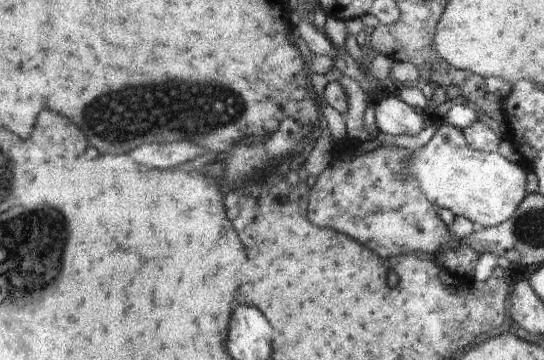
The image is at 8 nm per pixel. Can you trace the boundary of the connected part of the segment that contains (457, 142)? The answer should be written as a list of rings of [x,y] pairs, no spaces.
[[[441,122],[430,141],[416,152],[408,164],[408,174],[412,174],[427,199],[438,208],[451,210],[455,216],[462,216],[471,220],[477,227],[495,227],[510,219],[519,208],[519,204],[526,199],[526,172],[508,162],[500,153],[486,153],[473,149],[464,140],[464,132],[455,126]]]

